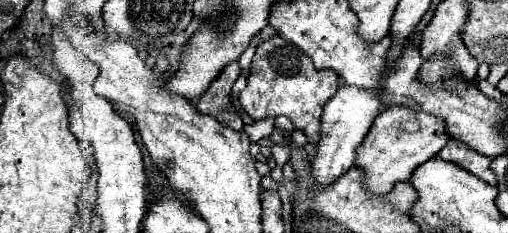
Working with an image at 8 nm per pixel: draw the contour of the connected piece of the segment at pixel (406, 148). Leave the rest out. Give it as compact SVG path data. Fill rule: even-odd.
M392 106L382 110L366 134L364 142L360 144L360 150L356 150L356 162L354 166L362 170L362 180L366 190L370 194L388 194L394 184L408 182L414 174L414 170L424 164L426 160L434 158L440 148L448 142L446 124L444 120L426 114L426 112L414 112L404 106Z

